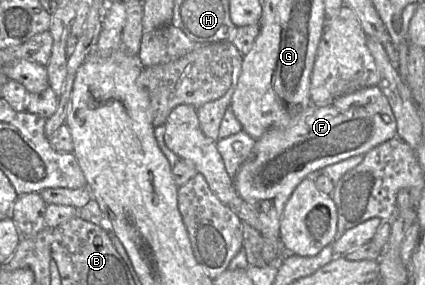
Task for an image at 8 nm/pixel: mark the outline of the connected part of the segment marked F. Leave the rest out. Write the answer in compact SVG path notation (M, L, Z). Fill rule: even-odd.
M375 85L343 95L327 106L312 104L287 127L271 127L255 140L251 156L240 166L233 178L233 185L239 197L256 209L261 224L260 234L263 238L261 258L265 265L278 264L283 259L280 239L281 215L290 195L304 178L328 165L352 156L365 155L374 147L396 135L396 119L389 101Z

